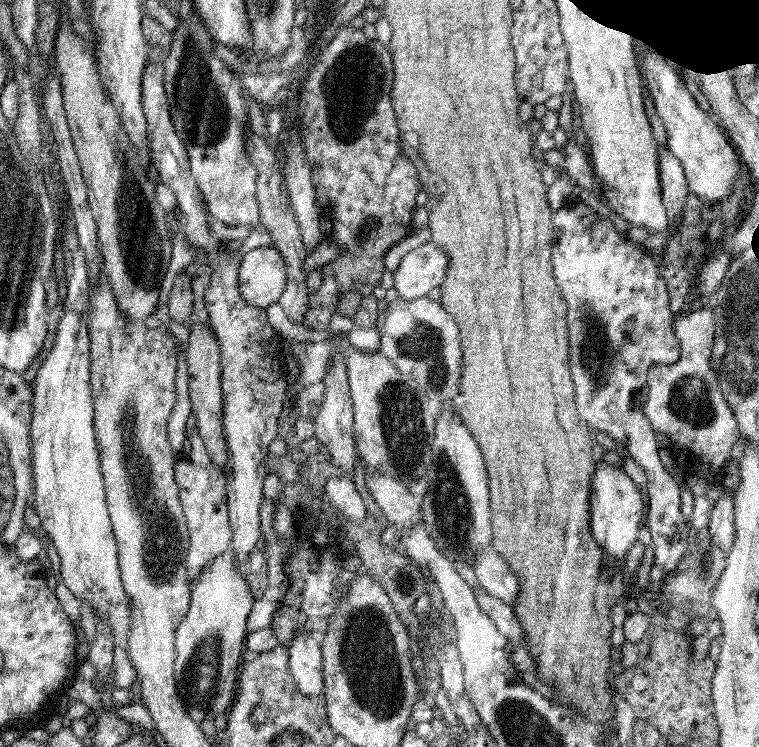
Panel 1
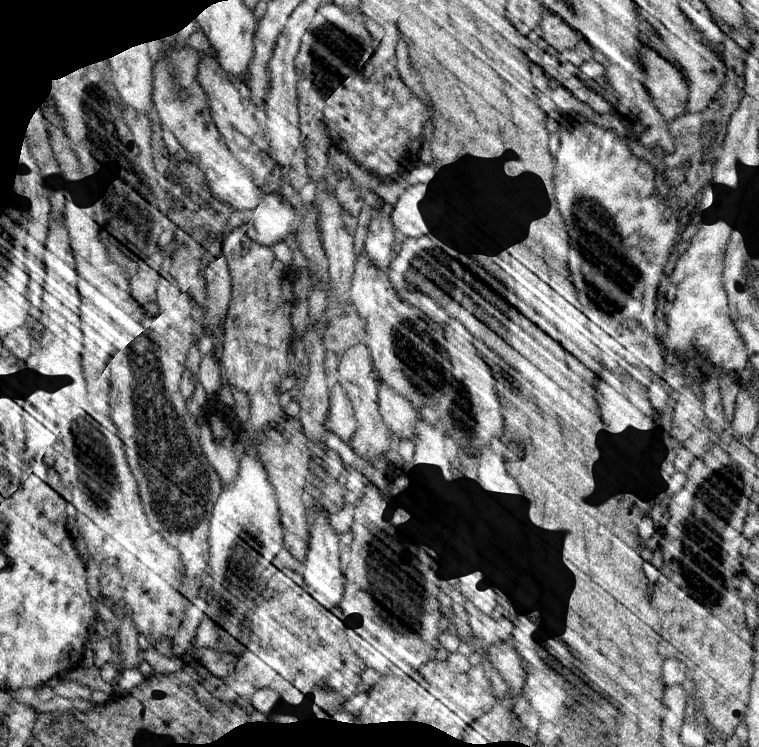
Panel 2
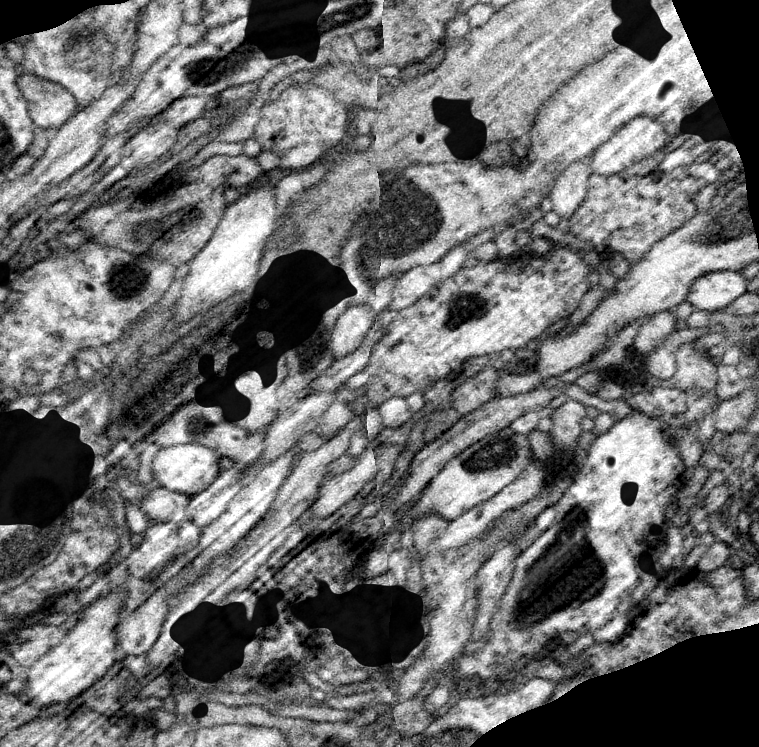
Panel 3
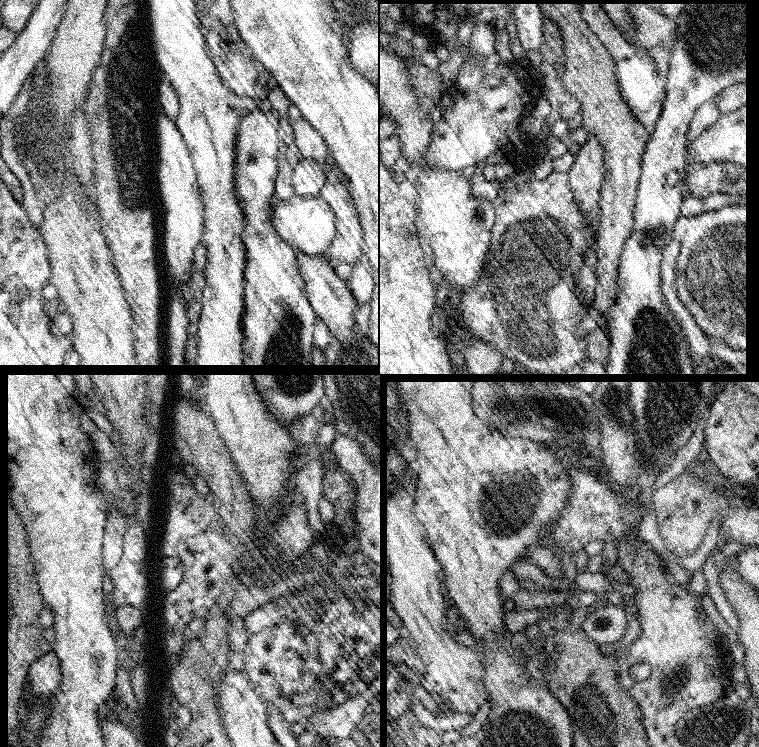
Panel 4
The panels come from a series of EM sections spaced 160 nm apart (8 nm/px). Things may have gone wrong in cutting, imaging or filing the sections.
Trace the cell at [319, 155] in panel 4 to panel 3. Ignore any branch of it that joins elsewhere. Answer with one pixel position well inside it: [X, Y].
[161, 504]

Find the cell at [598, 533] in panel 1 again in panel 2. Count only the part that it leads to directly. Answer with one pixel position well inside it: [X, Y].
[628, 416]

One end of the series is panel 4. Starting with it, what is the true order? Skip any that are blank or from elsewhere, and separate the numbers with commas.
4, 3, 2, 1

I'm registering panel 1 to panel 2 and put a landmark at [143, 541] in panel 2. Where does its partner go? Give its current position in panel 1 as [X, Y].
[120, 594]

